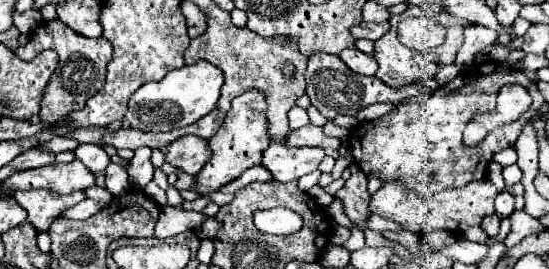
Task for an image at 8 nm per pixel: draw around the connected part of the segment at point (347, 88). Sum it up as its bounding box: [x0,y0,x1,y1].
[305,53,437,119]

